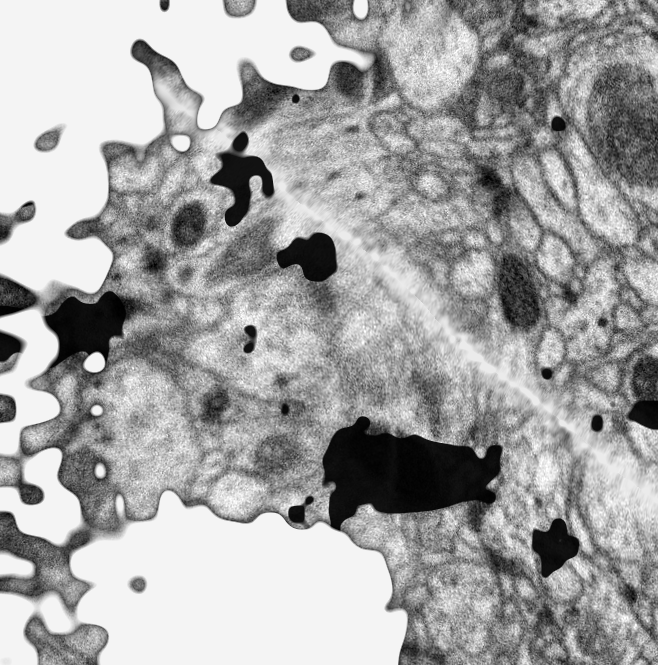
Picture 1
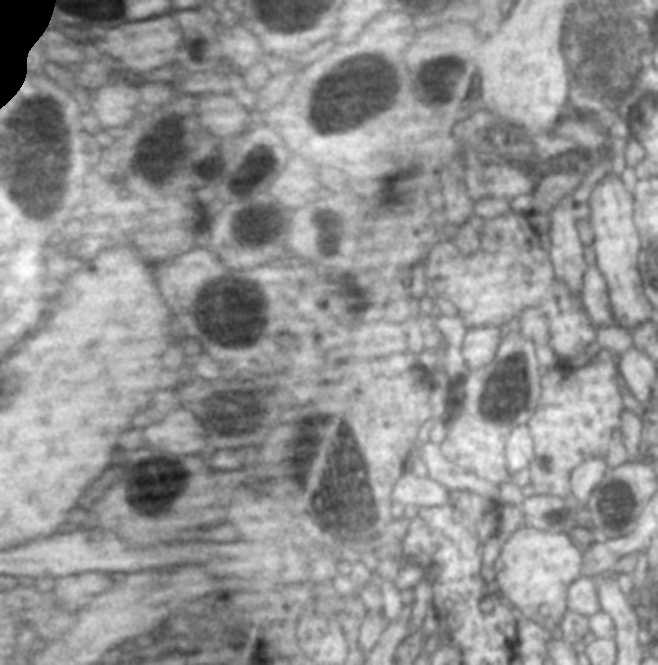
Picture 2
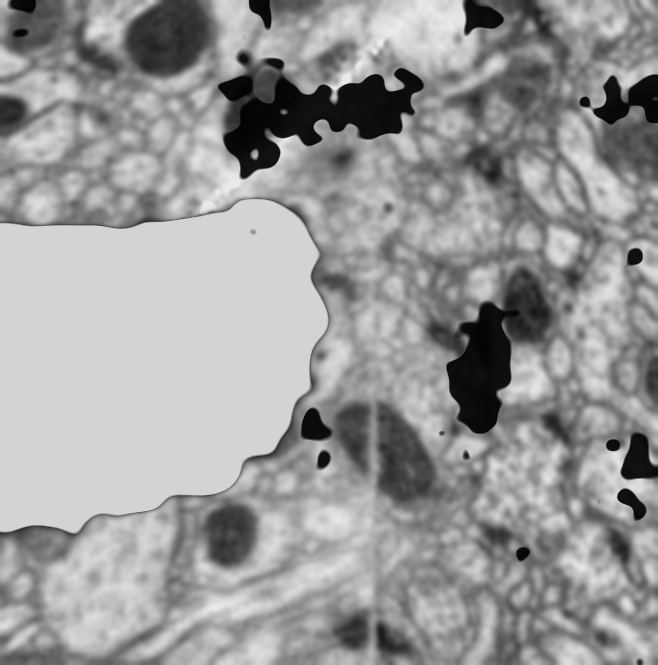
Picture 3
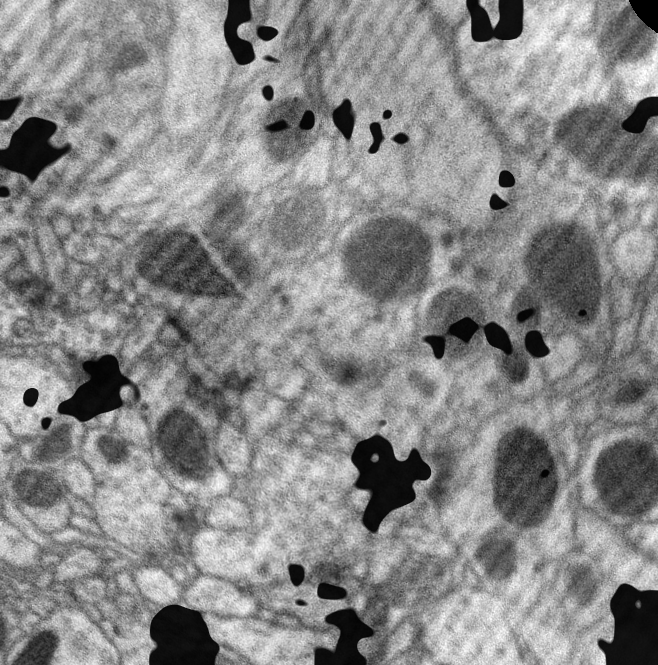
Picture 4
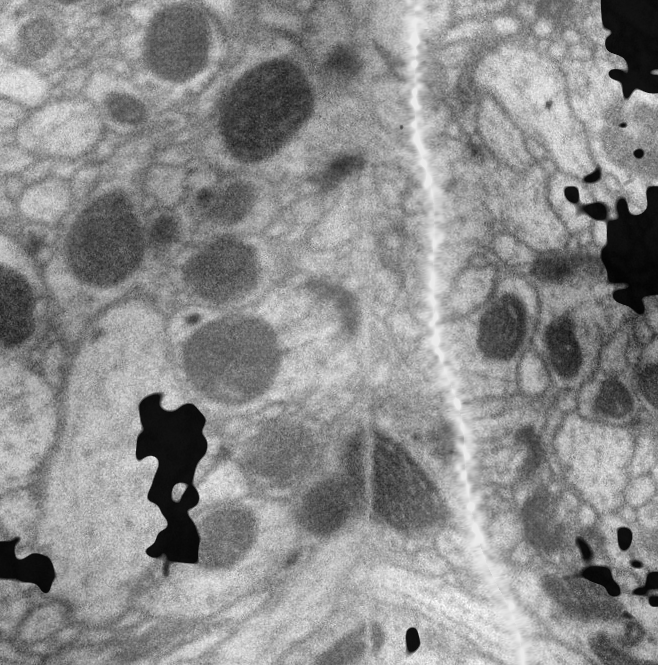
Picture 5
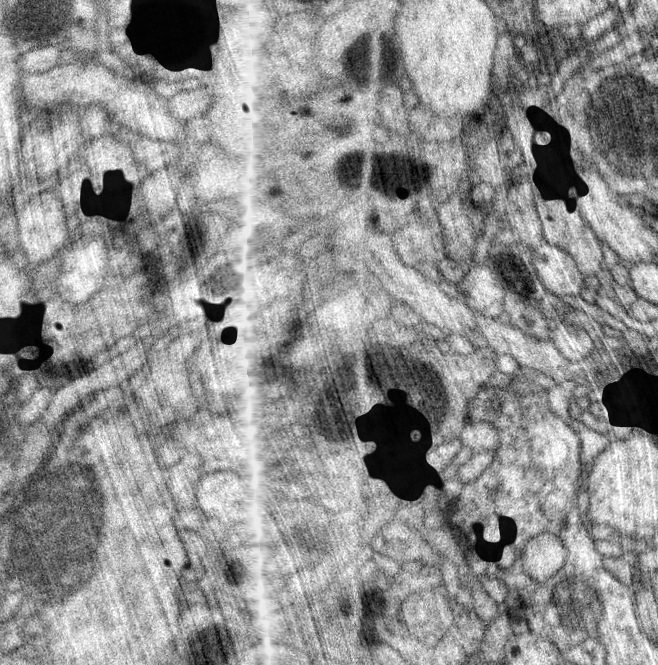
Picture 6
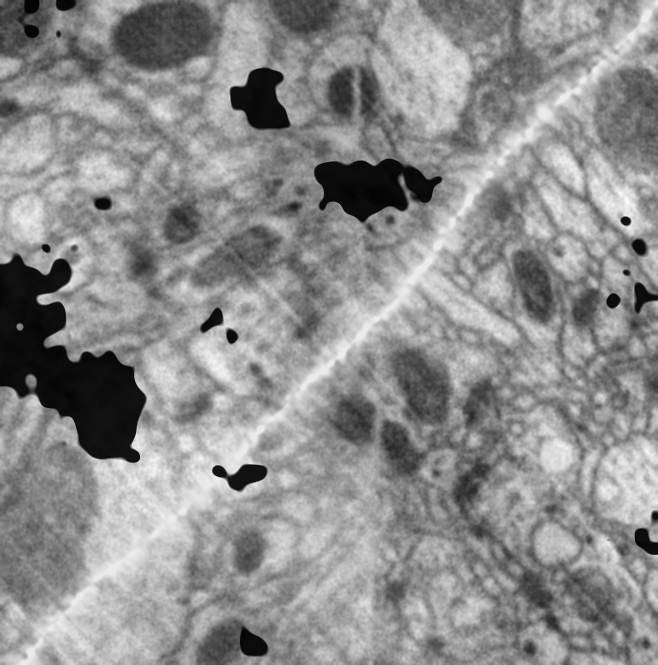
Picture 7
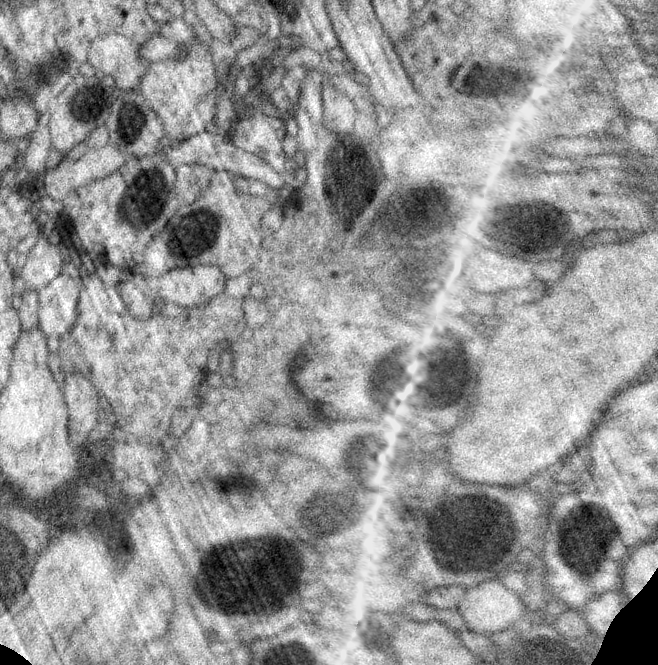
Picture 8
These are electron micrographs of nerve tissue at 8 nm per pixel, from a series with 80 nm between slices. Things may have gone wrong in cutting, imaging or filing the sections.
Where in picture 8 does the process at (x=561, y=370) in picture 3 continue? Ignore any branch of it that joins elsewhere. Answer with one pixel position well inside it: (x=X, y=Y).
(x=190, y=178)

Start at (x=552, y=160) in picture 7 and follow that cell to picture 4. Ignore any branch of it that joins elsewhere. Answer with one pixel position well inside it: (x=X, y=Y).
(x=224, y=599)

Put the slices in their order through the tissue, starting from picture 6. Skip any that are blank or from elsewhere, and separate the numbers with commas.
6, 7, 1, 3, 2, 4, 5, 8

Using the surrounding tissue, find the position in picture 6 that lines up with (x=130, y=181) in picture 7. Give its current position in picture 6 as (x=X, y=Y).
(x=145, y=183)

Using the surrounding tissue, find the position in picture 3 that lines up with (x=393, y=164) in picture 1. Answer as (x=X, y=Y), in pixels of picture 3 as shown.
(x=406, y=170)

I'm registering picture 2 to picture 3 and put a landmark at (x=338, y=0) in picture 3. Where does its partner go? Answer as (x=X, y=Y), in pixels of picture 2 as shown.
(x=465, y=21)

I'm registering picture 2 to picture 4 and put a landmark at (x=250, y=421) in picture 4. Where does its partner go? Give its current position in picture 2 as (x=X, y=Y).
(x=447, y=347)

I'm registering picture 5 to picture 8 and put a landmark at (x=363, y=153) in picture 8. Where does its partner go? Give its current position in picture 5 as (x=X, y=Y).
(x=406, y=521)

